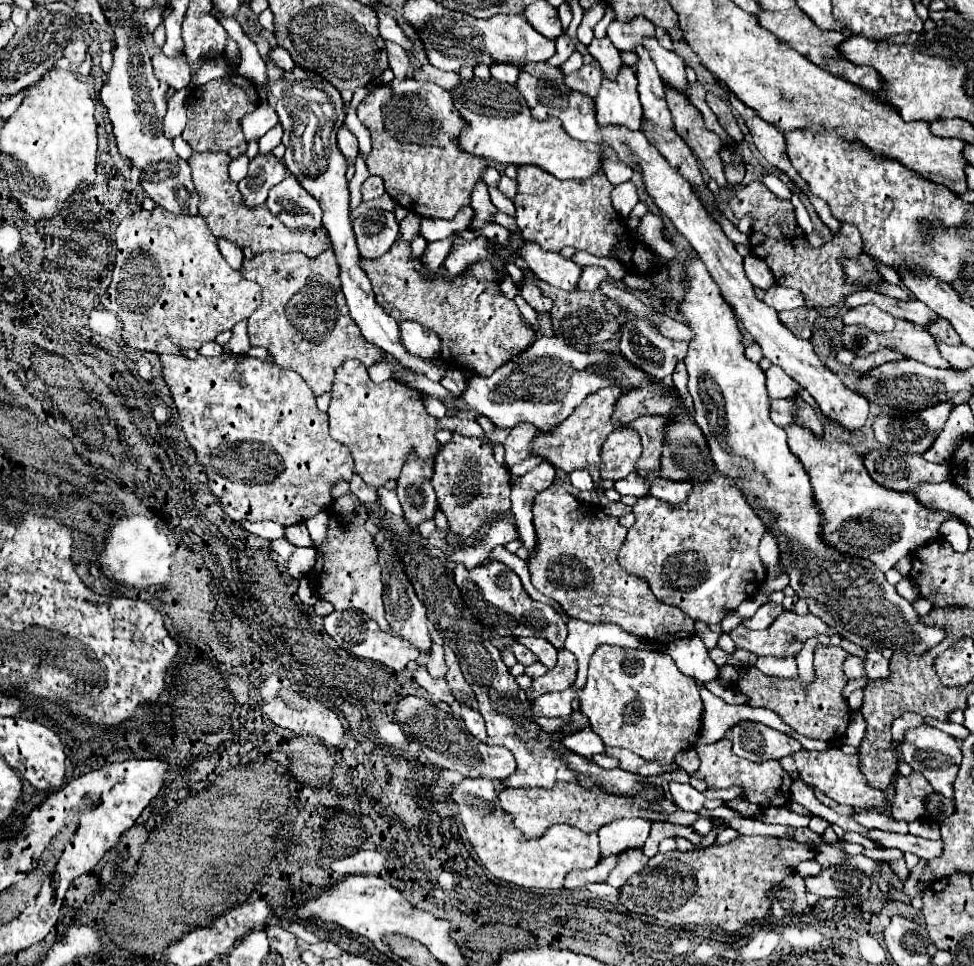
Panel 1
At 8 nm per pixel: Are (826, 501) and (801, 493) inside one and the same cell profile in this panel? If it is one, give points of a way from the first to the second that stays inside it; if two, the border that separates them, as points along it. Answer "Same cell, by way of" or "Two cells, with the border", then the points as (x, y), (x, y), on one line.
Two cells, with the border (794, 455), (803, 463), (809, 475), (814, 503), (819, 509), (821, 517), (820, 537), (823, 537), (824, 541)

